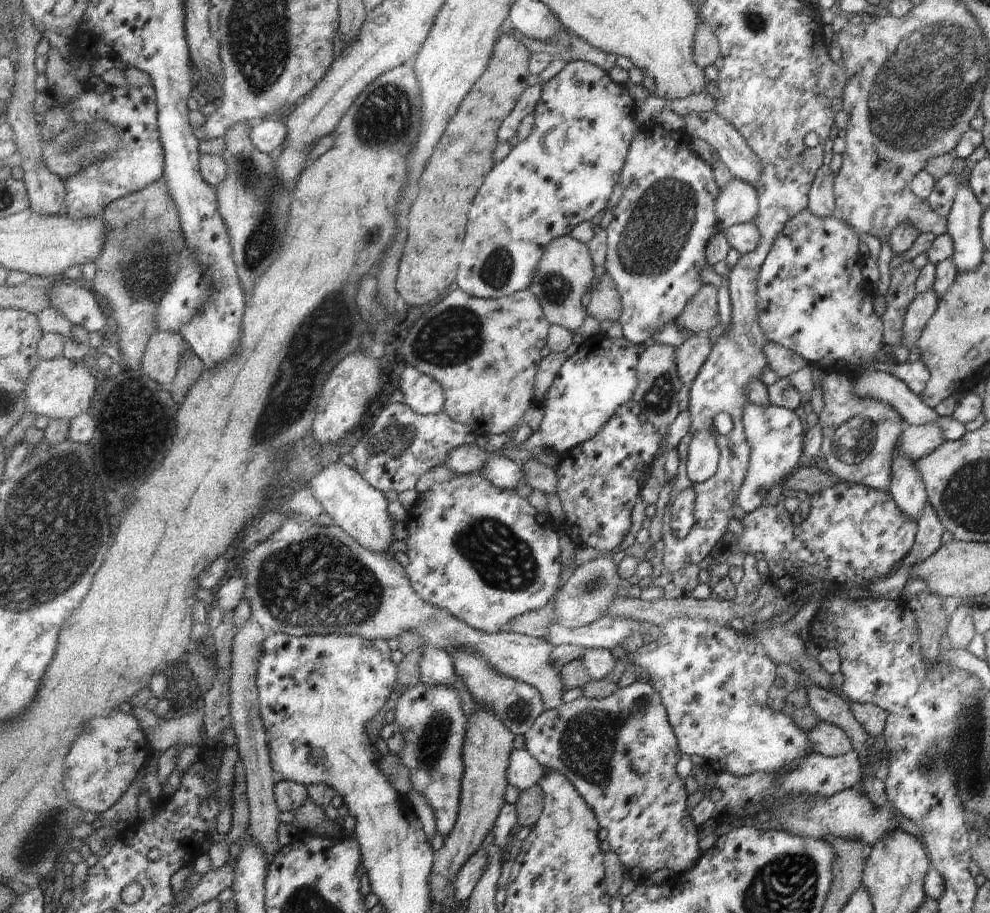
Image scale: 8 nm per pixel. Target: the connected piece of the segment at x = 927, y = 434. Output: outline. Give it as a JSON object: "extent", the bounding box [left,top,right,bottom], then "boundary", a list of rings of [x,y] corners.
{"extent":[897,422,945,462],"boundary":[[[933,422],[921,424],[921,426],[906,424],[898,438],[897,450],[899,450],[899,454],[905,458],[911,458],[914,462],[931,454],[945,442],[939,426]]]}

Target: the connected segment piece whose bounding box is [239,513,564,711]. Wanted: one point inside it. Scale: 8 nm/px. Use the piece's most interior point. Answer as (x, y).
(369, 594)

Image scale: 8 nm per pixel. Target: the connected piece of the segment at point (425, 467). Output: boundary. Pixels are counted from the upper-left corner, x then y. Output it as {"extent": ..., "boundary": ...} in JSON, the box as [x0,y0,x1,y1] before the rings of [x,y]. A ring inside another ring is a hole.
{"extent":[350,403,476,493],"boundary":[[[389,403],[378,414],[373,426],[366,434],[358,438],[358,443],[350,450],[356,461],[356,469],[382,493],[394,490],[404,493],[413,490],[421,476],[435,466],[444,465],[449,460],[449,452],[459,446],[475,444],[476,431],[469,425],[455,422],[444,410],[435,414],[423,414],[413,410],[405,403]]]}

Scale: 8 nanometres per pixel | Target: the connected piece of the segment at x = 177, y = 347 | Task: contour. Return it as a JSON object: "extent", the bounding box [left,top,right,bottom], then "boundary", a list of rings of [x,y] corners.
{"extent":[141,331,192,384],"boundary":[[[155,331],[144,354],[141,370],[161,384],[173,384],[181,356],[192,350],[181,333]]]}

